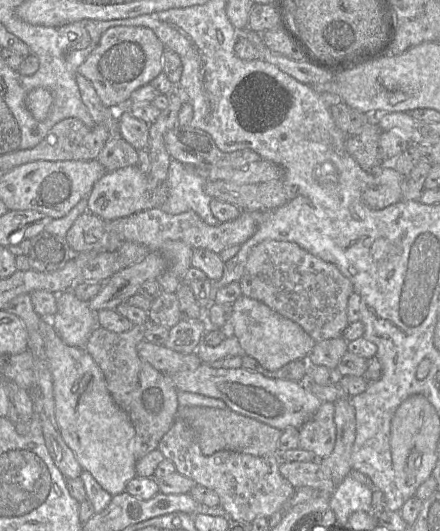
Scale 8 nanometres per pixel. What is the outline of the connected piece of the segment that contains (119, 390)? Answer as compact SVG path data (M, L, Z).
M149 324L134 325L122 333L99 327L91 334L84 348L103 372L113 400L131 419L135 429L136 460L158 448L160 440L174 423L179 409L178 390L168 376L141 359L137 353L137 345L145 339Z

